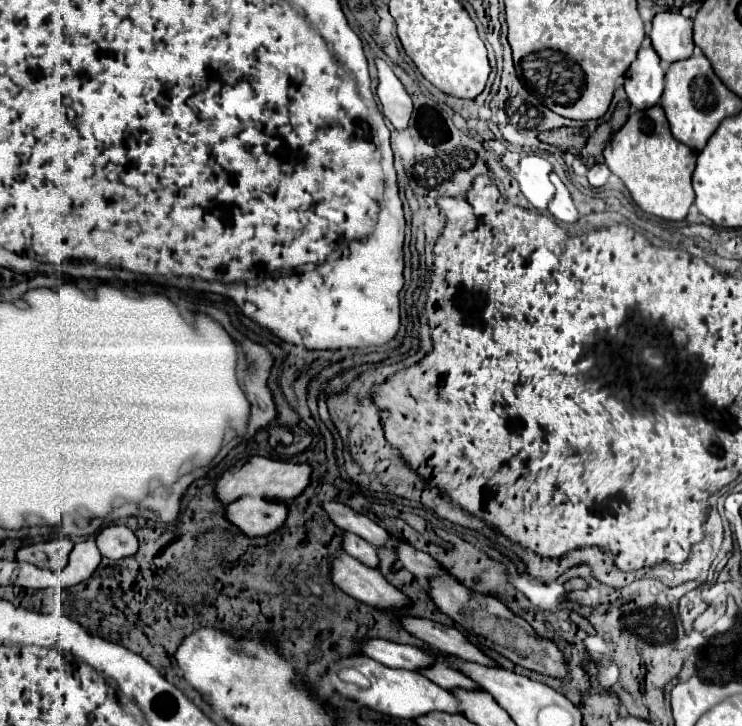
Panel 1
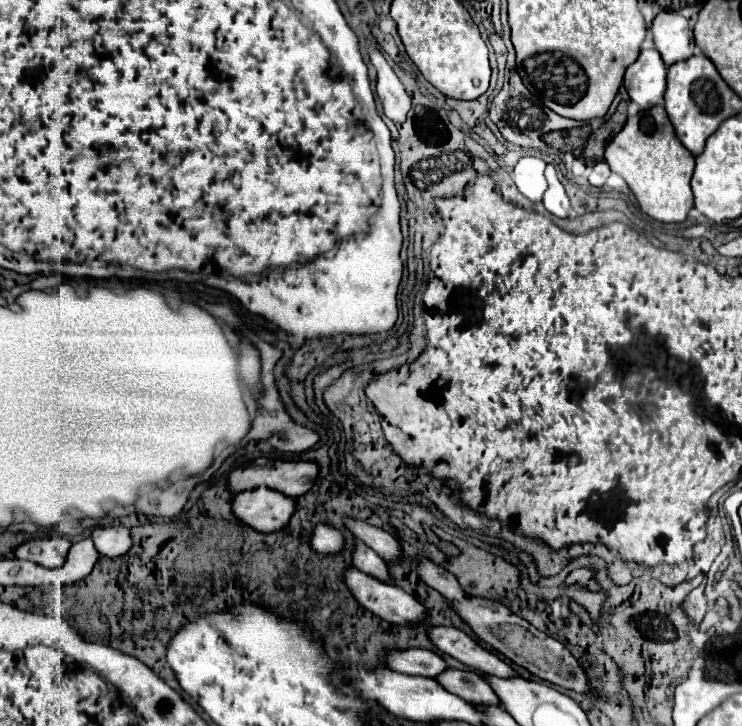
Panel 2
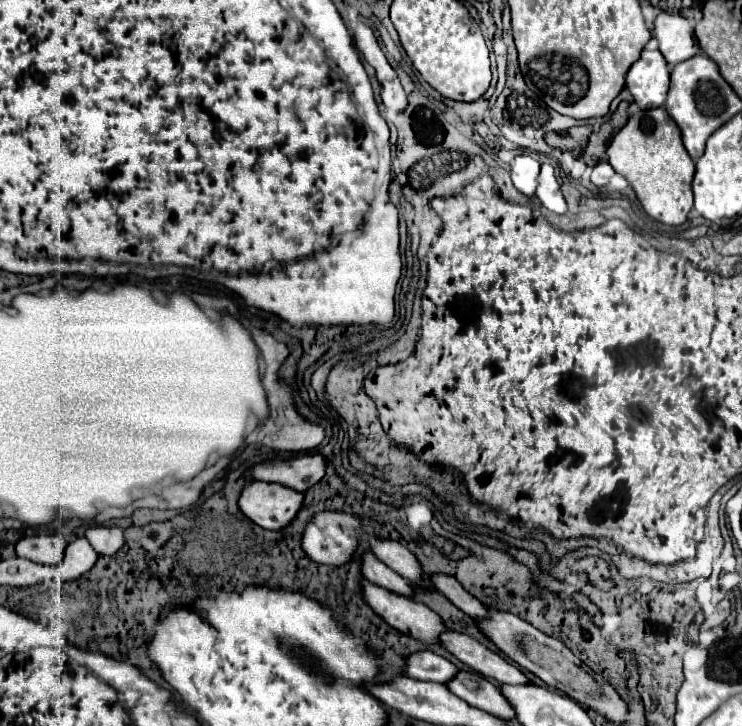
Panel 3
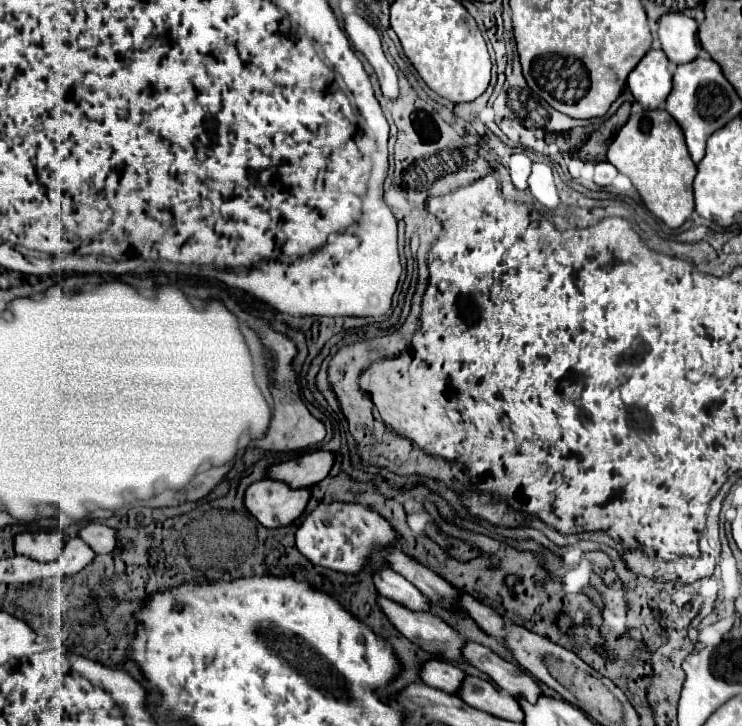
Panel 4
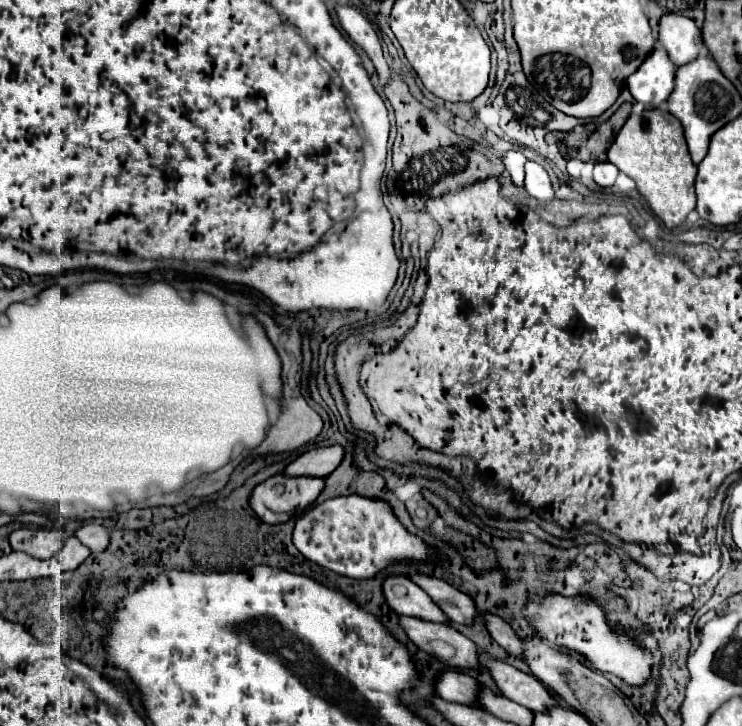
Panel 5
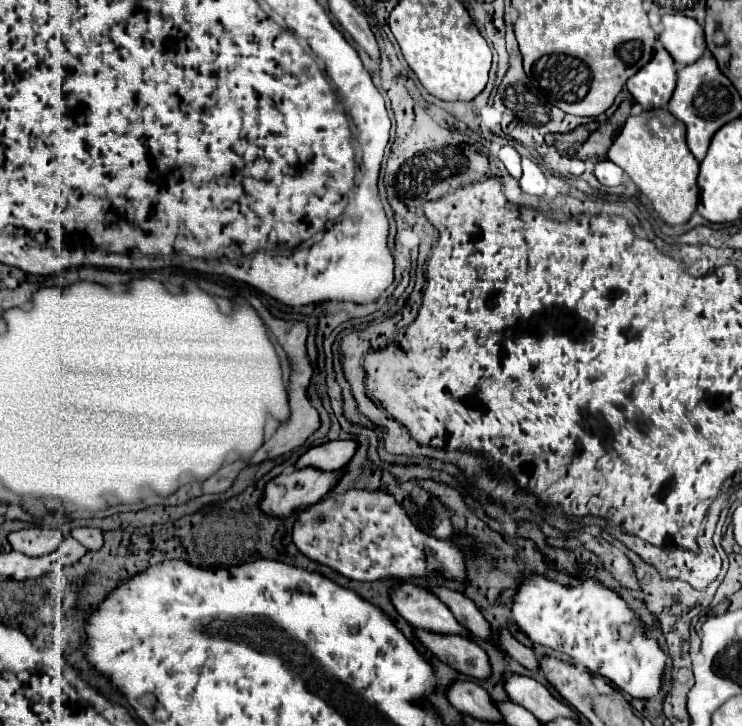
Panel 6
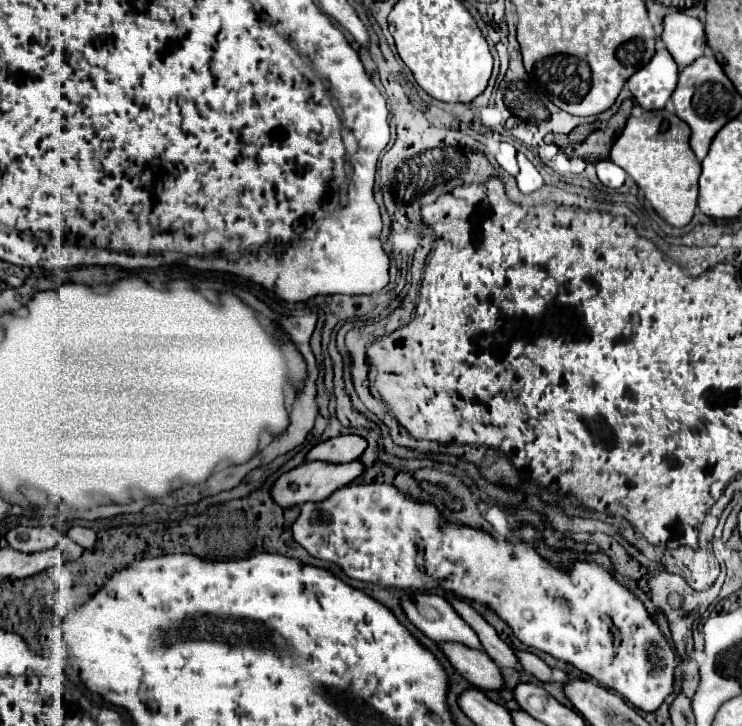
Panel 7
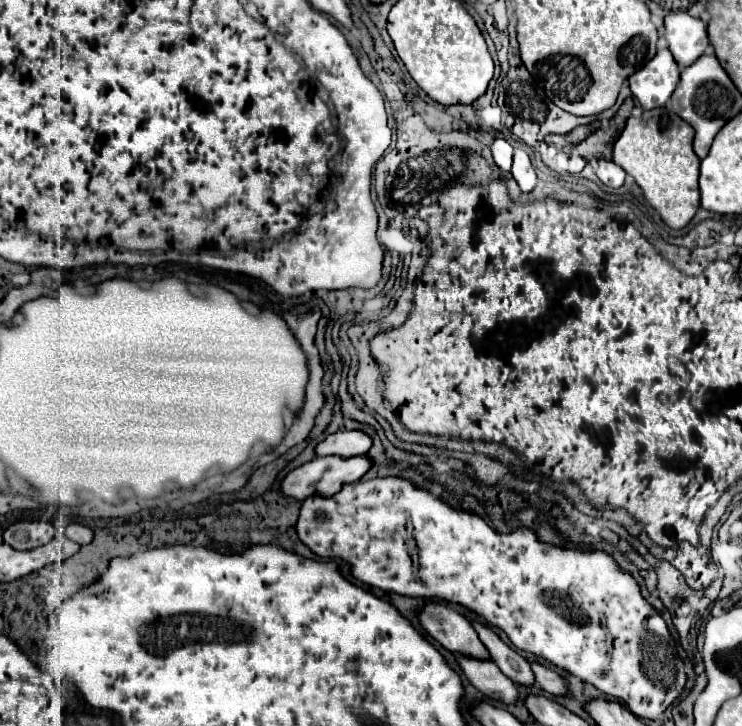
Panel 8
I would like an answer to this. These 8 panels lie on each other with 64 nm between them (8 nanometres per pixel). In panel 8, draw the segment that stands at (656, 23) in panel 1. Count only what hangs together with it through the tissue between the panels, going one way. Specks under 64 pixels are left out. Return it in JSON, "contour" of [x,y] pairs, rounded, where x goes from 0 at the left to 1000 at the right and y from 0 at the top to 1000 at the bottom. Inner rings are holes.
{"contour":[[[903,17],[895,25],[895,39],[900,69],[906,72],[916,94],[938,85],[957,61],[951,33],[943,25],[930,22],[927,17]]]}

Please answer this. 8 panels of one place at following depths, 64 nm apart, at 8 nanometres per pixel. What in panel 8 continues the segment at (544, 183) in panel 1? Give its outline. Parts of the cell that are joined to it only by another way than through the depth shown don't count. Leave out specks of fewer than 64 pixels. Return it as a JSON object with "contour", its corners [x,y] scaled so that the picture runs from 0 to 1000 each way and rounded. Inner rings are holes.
{"contour":[[[671,190],[660,204],[663,204],[663,215],[666,215],[668,226],[677,234],[685,237],[690,231],[690,209],[693,209],[693,204],[682,193],[677,193],[677,190]]]}

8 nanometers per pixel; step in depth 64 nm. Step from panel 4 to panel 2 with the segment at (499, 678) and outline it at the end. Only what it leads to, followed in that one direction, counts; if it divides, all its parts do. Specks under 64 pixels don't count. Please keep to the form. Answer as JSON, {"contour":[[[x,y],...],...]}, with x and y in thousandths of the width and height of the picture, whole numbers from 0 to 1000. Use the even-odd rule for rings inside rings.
{"contour":[[[580,862],[574,868],[580,884],[598,901],[628,915],[633,923],[647,928],[666,928],[666,931],[698,931],[679,909],[666,904],[663,898],[652,895],[644,884],[639,884],[631,873],[617,865],[606,862]]]}

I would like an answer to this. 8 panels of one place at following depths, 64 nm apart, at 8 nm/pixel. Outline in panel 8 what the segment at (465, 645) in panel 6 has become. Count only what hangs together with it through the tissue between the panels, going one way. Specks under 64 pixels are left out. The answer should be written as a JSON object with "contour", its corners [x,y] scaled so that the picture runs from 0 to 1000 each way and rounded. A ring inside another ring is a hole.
{"contour":[[[615,904],[617,917],[628,928],[631,939],[647,950],[652,959],[674,964],[679,970],[687,970],[698,964],[698,953],[693,948],[693,939],[685,937],[674,926],[674,920],[660,909],[636,909],[636,904]]]}

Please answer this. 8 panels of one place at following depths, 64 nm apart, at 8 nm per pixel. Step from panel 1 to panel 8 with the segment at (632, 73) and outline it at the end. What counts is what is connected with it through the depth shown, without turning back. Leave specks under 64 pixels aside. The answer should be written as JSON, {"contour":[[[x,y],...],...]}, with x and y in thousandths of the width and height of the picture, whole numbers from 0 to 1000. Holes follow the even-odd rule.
{"contour":[[[889,66],[868,94],[846,107],[849,124],[868,152],[892,149],[903,138],[914,110],[916,94],[900,66]]]}

